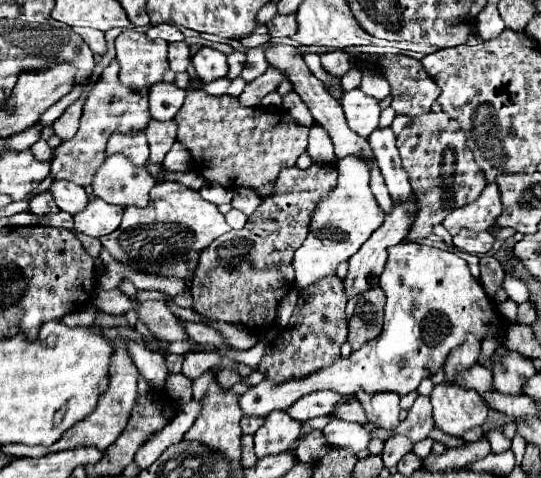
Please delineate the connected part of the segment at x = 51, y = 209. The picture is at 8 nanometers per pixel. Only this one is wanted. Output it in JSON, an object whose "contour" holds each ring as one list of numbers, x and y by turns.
{"contour":[[45,190,45,192,33,196,33,200,29,202,29,212,37,214,37,216,43,216,43,214,57,213,60,212,60,210,55,204,51,192]]}

